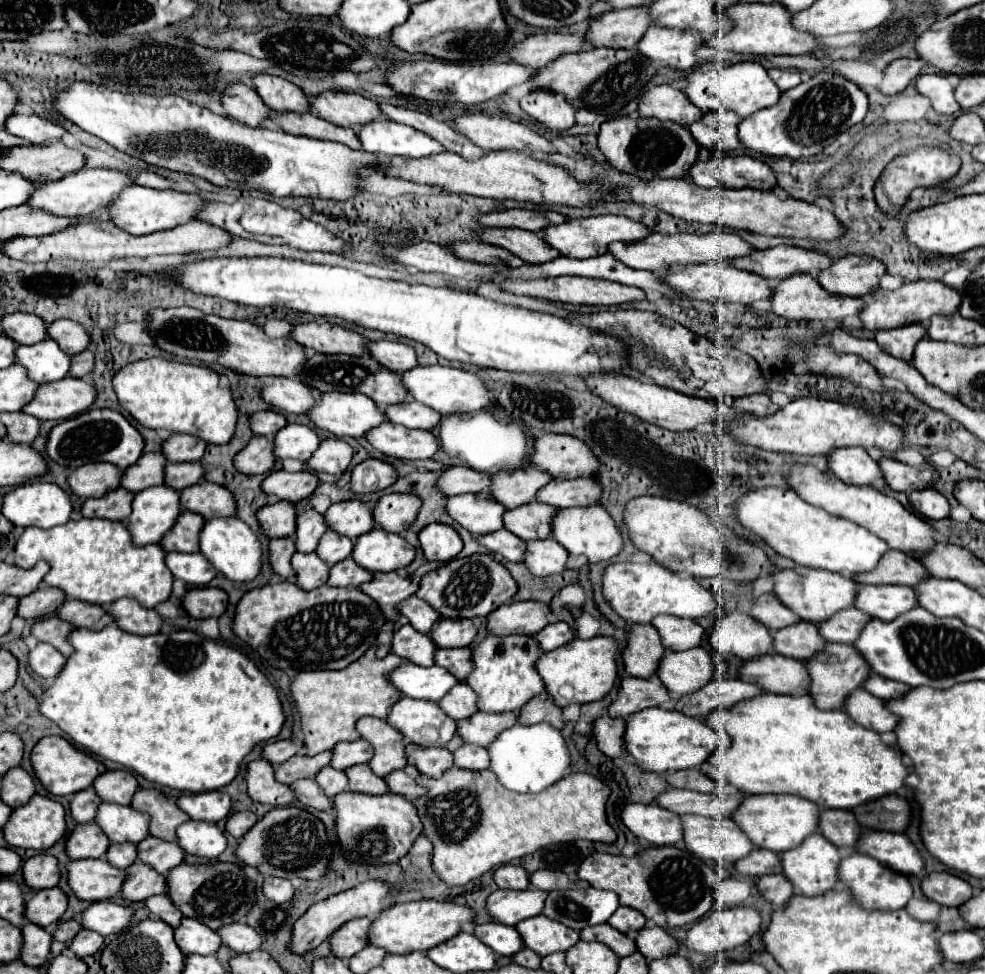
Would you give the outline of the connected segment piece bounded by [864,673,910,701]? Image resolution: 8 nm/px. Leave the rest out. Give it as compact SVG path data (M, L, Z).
M872 673L868 677L868 681L864 683L864 689L868 689L872 695L876 697L882 697L884 701L890 701L890 699L900 699L904 697L908 691L910 691L910 685L902 685L898 681L892 681L892 679L884 679L876 673Z

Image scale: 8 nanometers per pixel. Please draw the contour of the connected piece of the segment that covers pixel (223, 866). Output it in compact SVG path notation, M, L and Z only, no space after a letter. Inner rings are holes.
M182 863L166 875L166 883L170 885L168 895L172 903L184 913L184 917L196 919L210 929L242 921L256 901L256 883L246 877L244 867L238 863Z

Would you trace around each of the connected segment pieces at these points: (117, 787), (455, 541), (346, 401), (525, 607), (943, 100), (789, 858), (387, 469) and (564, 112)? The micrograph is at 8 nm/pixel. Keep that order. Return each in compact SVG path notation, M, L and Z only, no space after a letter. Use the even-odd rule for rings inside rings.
M128 769L106 771L94 781L92 787L102 797L102 801L110 801L118 805L130 805L134 793L140 789L134 773L130 773Z
M432 523L432 525L424 527L422 533L418 535L418 539L420 539L420 545L422 545L428 561L434 561L434 559L450 561L464 547L458 531L444 523Z
M322 393L318 405L308 413L312 423L336 437L362 437L370 429L386 423L382 407L366 395Z
M522 601L522 603L506 603L502 607L498 607L494 613L488 615L488 631L492 635L536 635L538 631L542 631L548 625L548 615L552 613L548 603L542 601Z
M926 73L916 81L916 89L932 101L932 107L942 115L960 113L960 105L954 99L954 83L948 75L942 73Z
M814 833L814 837L806 839L806 845L798 849L790 849L790 853L782 853L782 867L784 875L792 881L794 889L802 895L822 895L826 891L832 891L840 885L838 881L838 865L840 865L840 851L836 845L832 845L822 833Z
M366 459L360 465L354 467L352 471L352 491L354 493L372 493L372 491L382 491L396 481L398 469L388 463L388 461L378 461L378 459Z
M536 89L520 99L520 107L536 121L546 123L550 129L570 129L576 123L576 109L562 97L562 93L550 93L546 89Z

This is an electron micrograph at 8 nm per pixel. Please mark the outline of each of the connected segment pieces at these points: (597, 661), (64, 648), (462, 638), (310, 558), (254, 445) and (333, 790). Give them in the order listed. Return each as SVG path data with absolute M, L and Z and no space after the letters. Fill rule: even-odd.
M592 637L592 639L574 639L570 645L562 645L544 657L538 659L536 671L546 683L546 691L554 697L556 705L566 707L570 703L592 703L606 697L616 683L618 665L616 665L618 643L612 637Z
M46 617L38 623L32 625L32 635L38 639L38 641L44 641L44 643L50 643L54 645L62 655L70 657L70 653L74 653L74 647L70 645L68 641L68 635L74 631L76 627L70 625L68 621L60 621L60 617Z
M438 619L430 631L432 641L438 647L470 647L478 635L478 627L472 619Z
M294 553L292 567L298 575L296 583L302 585L302 589L310 591L310 589L316 589L326 583L326 577L328 577L332 565L322 561L318 557L318 553Z
M254 435L250 443L234 457L236 469L240 469L244 475L268 473L274 467L274 461L274 441L262 435Z
M326 767L322 769L318 775L316 775L316 781L318 785L324 789L326 795L334 797L342 791L348 791L348 781L346 781L346 773L344 771L338 771L334 767Z

